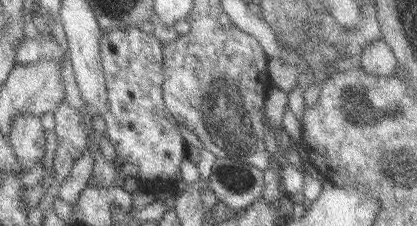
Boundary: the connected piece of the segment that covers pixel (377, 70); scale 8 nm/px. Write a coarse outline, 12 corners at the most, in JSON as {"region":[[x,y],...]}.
{"region":[[384,41],[365,47],[359,61],[369,77],[393,77],[397,59]]}

